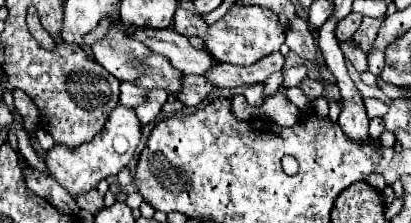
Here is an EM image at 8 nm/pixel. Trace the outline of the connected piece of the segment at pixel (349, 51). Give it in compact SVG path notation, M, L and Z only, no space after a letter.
M352 41L339 42L339 47L344 56L349 59L358 72L368 70L367 54L356 47Z

